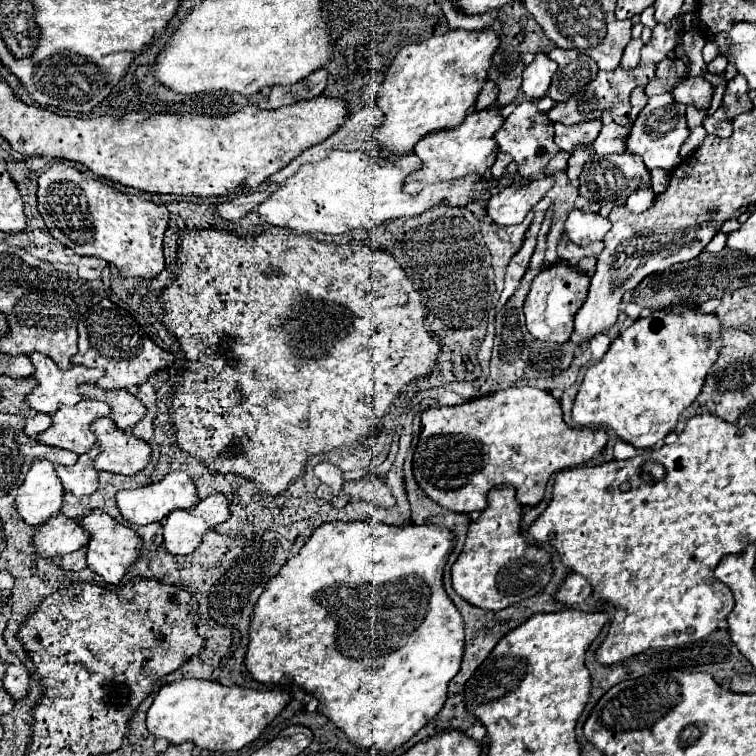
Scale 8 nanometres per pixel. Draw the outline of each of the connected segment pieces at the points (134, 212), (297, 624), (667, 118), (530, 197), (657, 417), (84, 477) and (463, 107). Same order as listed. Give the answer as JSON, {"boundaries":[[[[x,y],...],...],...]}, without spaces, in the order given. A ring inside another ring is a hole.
{"boundaries":[[[[64,162],[50,166],[38,178],[38,210],[46,222],[50,234],[60,240],[64,246],[72,248],[80,256],[96,256],[118,268],[122,276],[146,276],[154,278],[164,270],[162,238],[170,218],[170,212],[164,204],[154,204],[136,194],[124,194],[110,188],[104,182],[90,178],[86,172],[80,172]]],[[[364,520],[364,522],[326,522],[320,528],[314,530],[314,534],[306,540],[306,544],[300,548],[300,552],[284,564],[284,568],[266,584],[252,616],[250,624],[250,644],[246,652],[246,668],[250,676],[262,684],[276,684],[276,686],[290,686],[298,684],[306,692],[318,696],[320,700],[320,712],[326,714],[336,728],[340,728],[354,744],[362,748],[376,748],[382,752],[392,752],[400,748],[404,742],[408,742],[422,726],[428,724],[430,718],[434,718],[446,698],[448,698],[448,682],[458,674],[462,654],[464,654],[464,622],[460,612],[456,610],[454,602],[448,598],[444,590],[444,566],[450,556],[450,550],[454,552],[454,534],[448,528],[442,526],[390,526],[376,520]],[[320,594],[326,594],[326,604],[318,600]],[[350,622],[358,622],[356,628],[346,628]]],[[[666,92],[666,94],[648,98],[648,104],[642,108],[642,112],[638,114],[638,118],[630,130],[626,148],[632,154],[640,154],[648,170],[652,170],[652,168],[674,170],[682,162],[678,150],[680,150],[682,142],[688,138],[688,134],[690,134],[690,130],[686,126],[686,106],[674,102],[672,94]]],[[[550,176],[532,180],[522,188],[516,186],[506,186],[498,194],[494,194],[486,206],[488,216],[500,224],[500,226],[510,226],[510,224],[520,224],[526,214],[546,196],[546,192],[552,188],[554,180]]],[[[680,300],[675,306],[652,312],[652,316],[638,318],[612,342],[604,358],[588,368],[572,408],[572,420],[586,428],[612,428],[634,448],[654,448],[662,444],[666,434],[676,428],[678,416],[696,400],[714,360],[718,360],[722,330],[724,324],[716,314],[698,312],[690,300]]],[[[94,446],[86,454],[78,458],[74,466],[56,466],[56,476],[62,480],[64,490],[76,496],[94,494],[98,488],[98,470],[94,468],[94,460],[100,448]]],[[[448,30],[442,36],[430,36],[420,44],[402,48],[388,68],[380,92],[372,97],[364,88],[362,93],[364,104],[375,104],[384,112],[384,124],[376,132],[384,146],[382,156],[398,160],[410,154],[426,134],[462,124],[488,80],[488,68],[498,46],[500,36],[492,30]]]]}

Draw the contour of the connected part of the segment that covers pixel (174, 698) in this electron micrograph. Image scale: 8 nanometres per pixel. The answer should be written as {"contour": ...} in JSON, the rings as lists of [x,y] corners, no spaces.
{"contour":[[[190,678],[170,682],[160,688],[148,710],[146,726],[156,738],[166,738],[172,744],[190,740],[206,750],[230,752],[256,740],[262,730],[282,712],[290,698],[292,694],[288,690],[254,690],[236,684],[222,686],[218,682]]]}

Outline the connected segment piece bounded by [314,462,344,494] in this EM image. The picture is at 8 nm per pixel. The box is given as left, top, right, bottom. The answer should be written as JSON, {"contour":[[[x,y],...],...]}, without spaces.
{"contour":[[[320,462],[316,468],[314,468],[314,472],[316,472],[316,476],[324,482],[324,484],[328,484],[330,488],[332,488],[332,492],[334,494],[338,494],[340,490],[342,490],[342,472],[340,472],[340,468],[338,466],[334,466],[334,464],[330,464],[330,462]]]}

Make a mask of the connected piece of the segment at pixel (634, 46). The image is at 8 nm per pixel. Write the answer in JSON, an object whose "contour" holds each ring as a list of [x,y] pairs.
{"contour":[[[632,38],[630,44],[624,50],[620,66],[622,68],[634,68],[638,64],[638,60],[640,60],[640,50],[642,50],[642,40],[640,38]]]}

